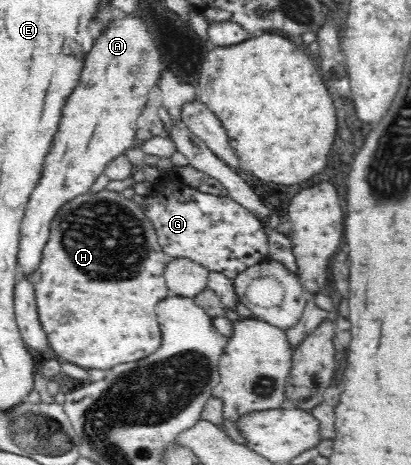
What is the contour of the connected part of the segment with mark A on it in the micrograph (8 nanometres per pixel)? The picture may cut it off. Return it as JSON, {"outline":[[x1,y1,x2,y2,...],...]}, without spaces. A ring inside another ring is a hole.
{"outline":[[138,17,112,19,105,29,94,33,94,44,86,54,80,80,61,108,58,128,44,157,40,180,30,195,21,222,20,275,30,277,38,266,58,209,65,202,90,192,105,166,135,147,136,120,148,102,152,86,161,78,164,64,144,20]]}

